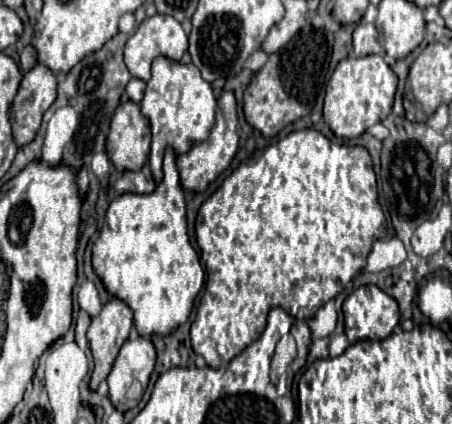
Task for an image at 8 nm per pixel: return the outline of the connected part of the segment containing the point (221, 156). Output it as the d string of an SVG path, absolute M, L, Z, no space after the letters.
M223 92L217 102L217 120L209 138L201 144L195 144L187 154L177 156L177 170L181 178L181 188L189 192L203 192L233 160L239 146L237 134L237 104L233 92Z

